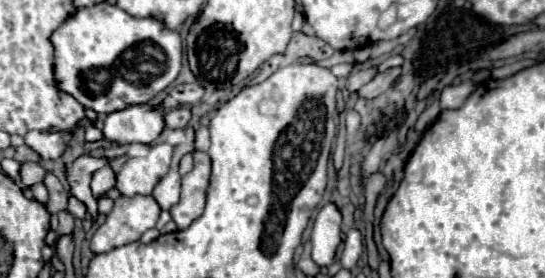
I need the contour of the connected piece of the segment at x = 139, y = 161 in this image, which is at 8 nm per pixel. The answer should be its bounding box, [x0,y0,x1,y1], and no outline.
[117,143,173,197]

